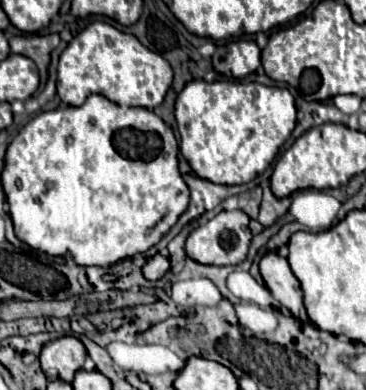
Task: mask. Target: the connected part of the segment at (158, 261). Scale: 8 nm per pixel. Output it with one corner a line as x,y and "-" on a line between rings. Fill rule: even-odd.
155,254
155,256
149,258
147,264
143,266
143,276
145,276
147,280
155,282
155,280
163,278
163,276
167,274
167,270
169,270
169,260
163,258
161,254

